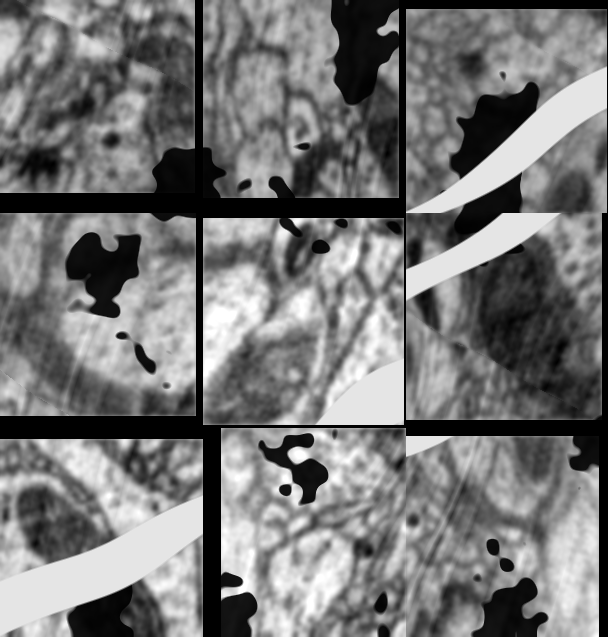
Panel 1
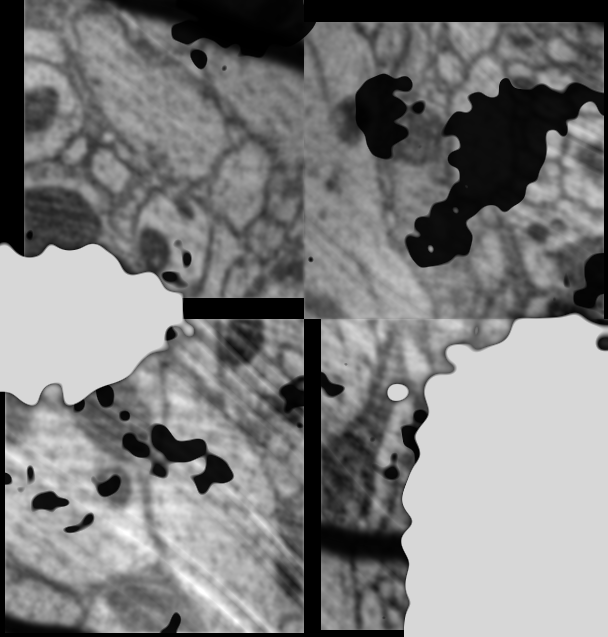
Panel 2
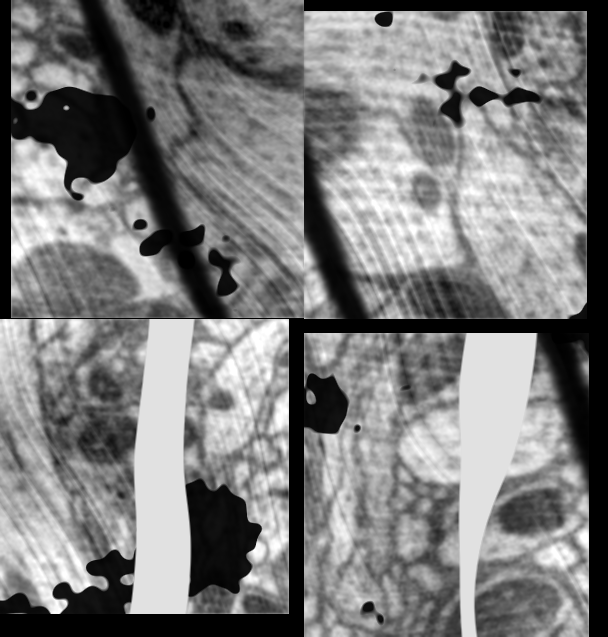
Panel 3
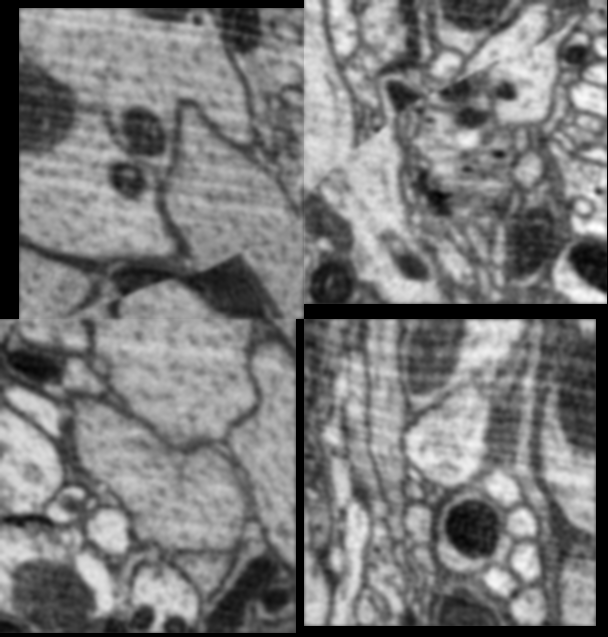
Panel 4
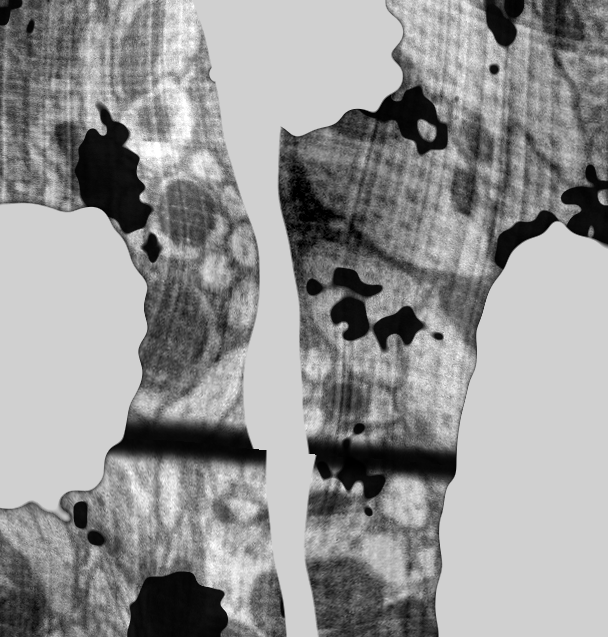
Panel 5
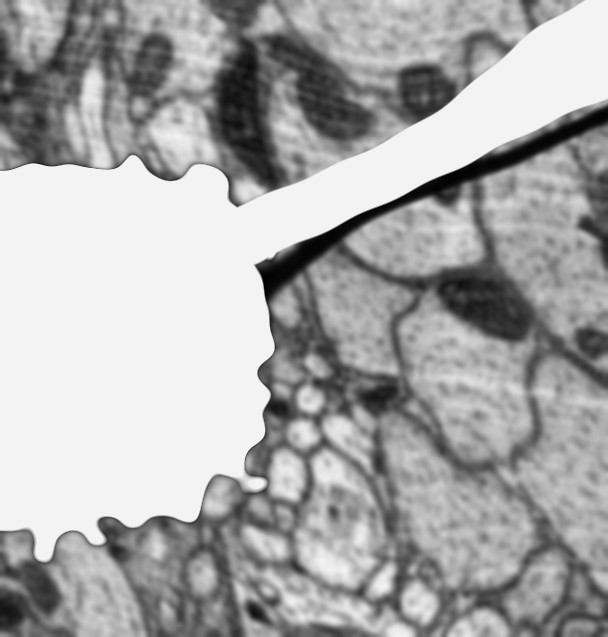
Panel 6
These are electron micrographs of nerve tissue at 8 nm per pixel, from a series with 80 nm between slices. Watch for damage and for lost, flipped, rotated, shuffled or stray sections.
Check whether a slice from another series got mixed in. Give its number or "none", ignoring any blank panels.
1

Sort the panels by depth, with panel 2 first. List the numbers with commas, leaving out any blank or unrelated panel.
2, 6, 3, 4, 5

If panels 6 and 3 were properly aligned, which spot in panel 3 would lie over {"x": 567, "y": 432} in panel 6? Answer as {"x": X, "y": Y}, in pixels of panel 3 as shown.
{"x": 217, "y": 122}

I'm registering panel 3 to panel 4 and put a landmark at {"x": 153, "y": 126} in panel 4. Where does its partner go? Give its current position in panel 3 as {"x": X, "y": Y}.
{"x": 445, "y": 133}

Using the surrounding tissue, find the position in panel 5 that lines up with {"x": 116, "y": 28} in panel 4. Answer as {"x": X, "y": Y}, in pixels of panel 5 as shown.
{"x": 451, "y": 11}

